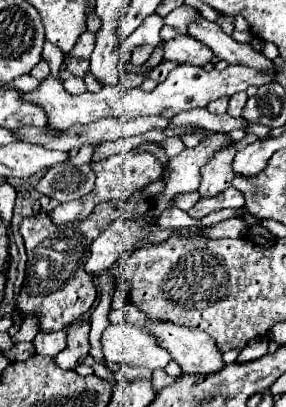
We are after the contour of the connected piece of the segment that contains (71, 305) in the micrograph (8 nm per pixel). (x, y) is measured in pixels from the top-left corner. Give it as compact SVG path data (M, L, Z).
M138 191L126 203L118 201L98 203L88 219L68 223L64 227L56 227L44 211L38 215L24 217L20 223L20 233L24 237L28 263L26 263L26 283L22 285L16 297L16 311L22 315L22 319L38 317L38 331L60 331L66 325L74 323L80 315L84 315L96 299L94 277L84 271L84 259L88 257L92 241L112 221L142 217L146 215L148 209L150 209L148 199L142 199L142 191Z

